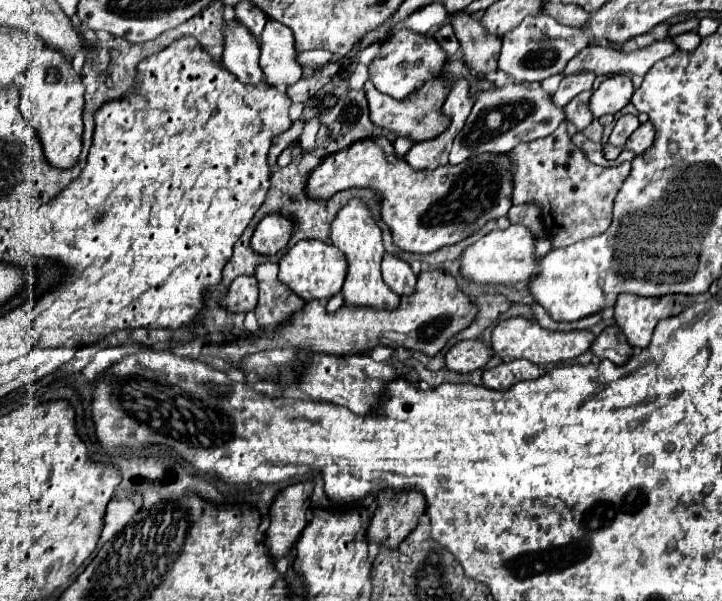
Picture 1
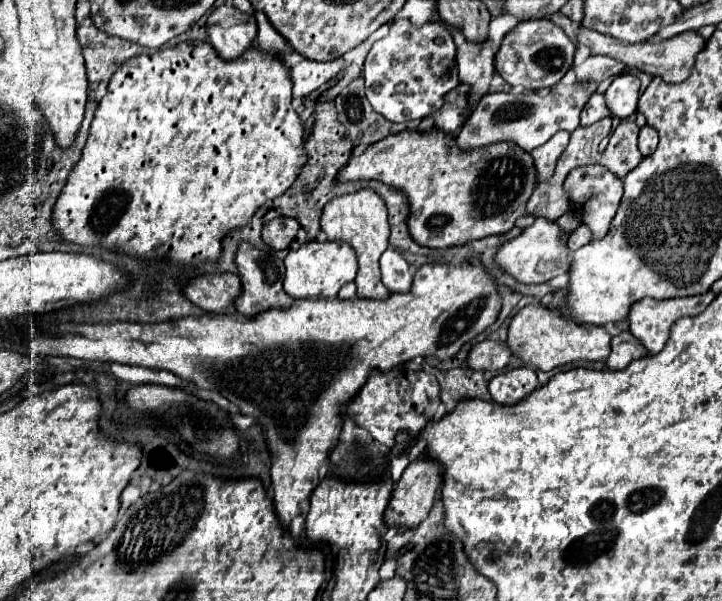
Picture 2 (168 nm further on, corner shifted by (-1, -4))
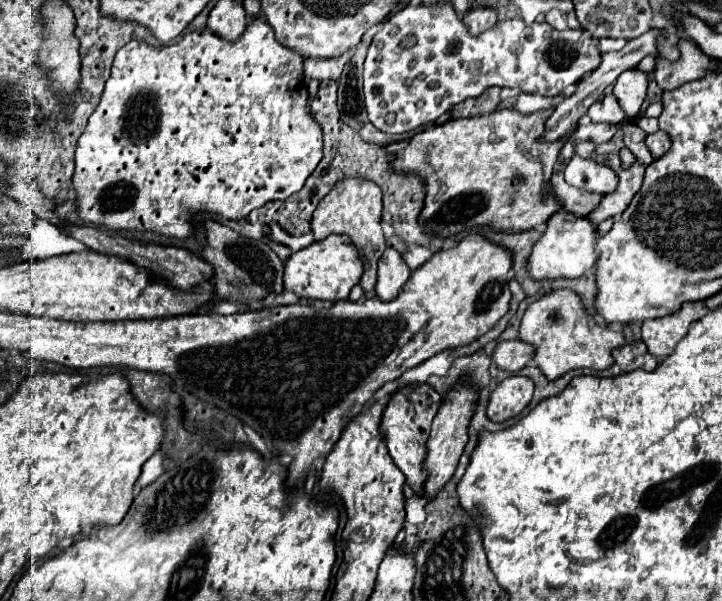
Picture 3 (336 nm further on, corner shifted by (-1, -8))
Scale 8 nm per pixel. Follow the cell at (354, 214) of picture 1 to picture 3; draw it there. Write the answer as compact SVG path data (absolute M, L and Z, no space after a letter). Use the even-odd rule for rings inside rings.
M341 180L333 186L333 192L329 192L313 212L311 228L315 234L315 240L325 240L329 234L347 234L351 242L357 246L359 256L363 260L363 276L359 280L365 294L375 292L377 284L377 262L381 254L385 252L385 236L381 228L381 212L383 212L383 196L381 188L369 180Z

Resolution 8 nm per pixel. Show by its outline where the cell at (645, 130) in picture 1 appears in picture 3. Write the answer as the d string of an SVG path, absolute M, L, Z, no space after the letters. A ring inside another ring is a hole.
M655 132L655 134L649 134L647 138L645 138L645 144L647 144L647 148L649 148L649 152L651 152L651 156L653 158L661 158L667 150L669 150L669 146L671 146L671 140L669 140L669 136L665 134L665 132Z

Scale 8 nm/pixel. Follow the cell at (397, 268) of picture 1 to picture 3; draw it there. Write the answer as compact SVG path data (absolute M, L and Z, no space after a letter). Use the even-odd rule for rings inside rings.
M387 248L379 260L379 274L377 274L377 288L375 288L375 294L381 298L381 300L393 300L399 296L399 292L403 290L405 282L409 280L409 266L405 264L403 256L393 250L393 248Z

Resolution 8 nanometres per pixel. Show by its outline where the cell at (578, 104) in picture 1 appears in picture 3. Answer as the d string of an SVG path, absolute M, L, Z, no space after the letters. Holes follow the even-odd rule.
M607 94L603 100L597 100L589 108L587 116L591 118L591 122L607 122L607 124L619 124L625 118L625 114L613 94Z

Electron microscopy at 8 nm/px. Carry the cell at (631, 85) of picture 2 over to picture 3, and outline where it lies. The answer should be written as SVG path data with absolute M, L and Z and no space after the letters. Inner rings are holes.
M625 70L613 86L613 94L621 102L621 108L627 114L627 118L639 116L645 92L647 92L647 74L641 70Z

